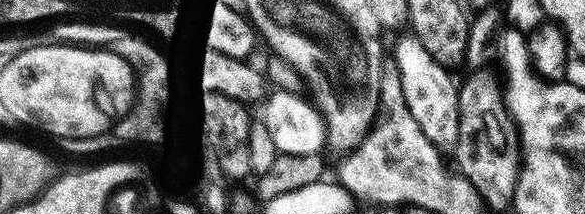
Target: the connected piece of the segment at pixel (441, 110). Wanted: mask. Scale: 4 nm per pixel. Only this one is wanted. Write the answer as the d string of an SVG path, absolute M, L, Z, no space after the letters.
M415 37L401 39L397 43L397 69L401 73L399 93L404 96L411 117L419 121L419 129L423 129L429 138L438 144L456 144L459 133L461 113L459 111L459 87L451 76L450 68L439 65L427 49Z

